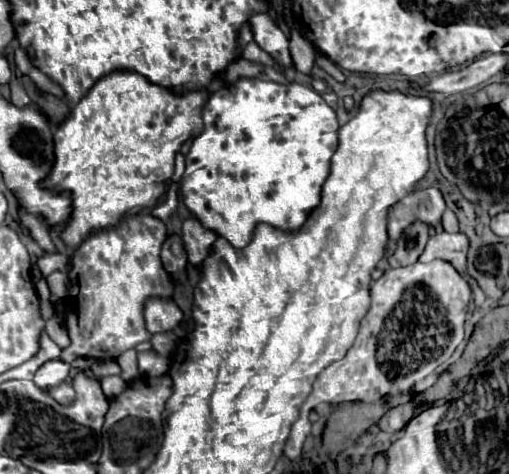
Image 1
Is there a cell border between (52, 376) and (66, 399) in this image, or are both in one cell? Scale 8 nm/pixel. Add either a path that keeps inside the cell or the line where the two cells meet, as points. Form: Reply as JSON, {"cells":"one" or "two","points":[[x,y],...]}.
{"cells":"two","points":[[49,394],[50,392],[52,392],[54,388],[57,388],[61,383],[63,383],[63,381],[69,380]]}

